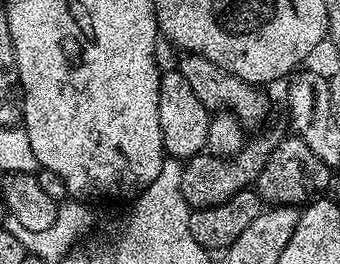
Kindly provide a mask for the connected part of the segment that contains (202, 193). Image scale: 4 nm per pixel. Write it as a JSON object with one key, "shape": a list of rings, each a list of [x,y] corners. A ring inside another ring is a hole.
{"shape":[[[256,136],[253,140],[251,137],[241,152],[232,159],[201,154],[183,161],[182,198],[186,198],[189,209],[218,206],[226,202],[226,198],[234,198],[234,194],[251,189],[255,185],[258,174],[262,174],[262,166],[266,166],[277,143],[277,137]]]}

